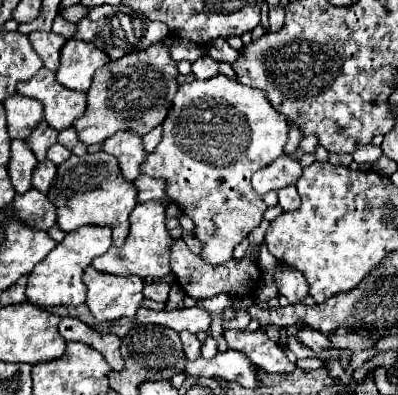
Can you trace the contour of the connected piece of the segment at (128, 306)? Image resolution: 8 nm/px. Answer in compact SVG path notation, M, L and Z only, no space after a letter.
M91 265L84 269L86 305L98 321L114 321L134 317L142 297L140 277L116 277L98 273Z

